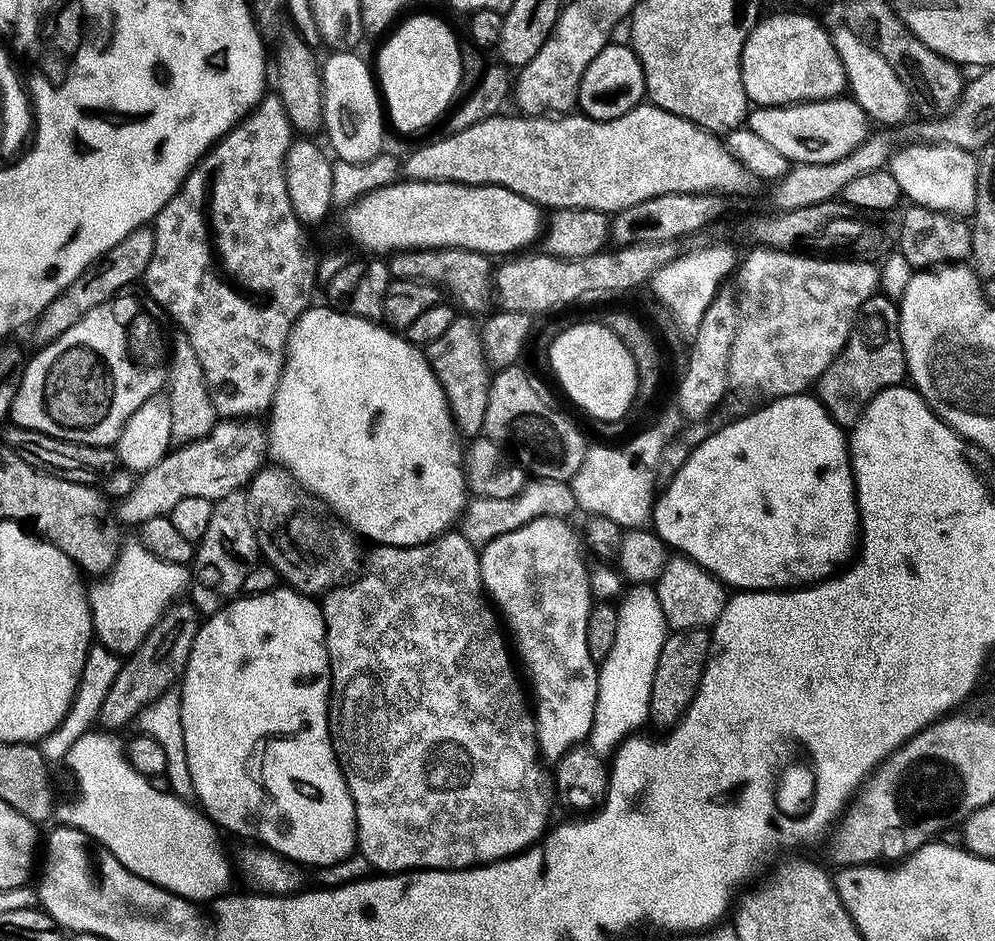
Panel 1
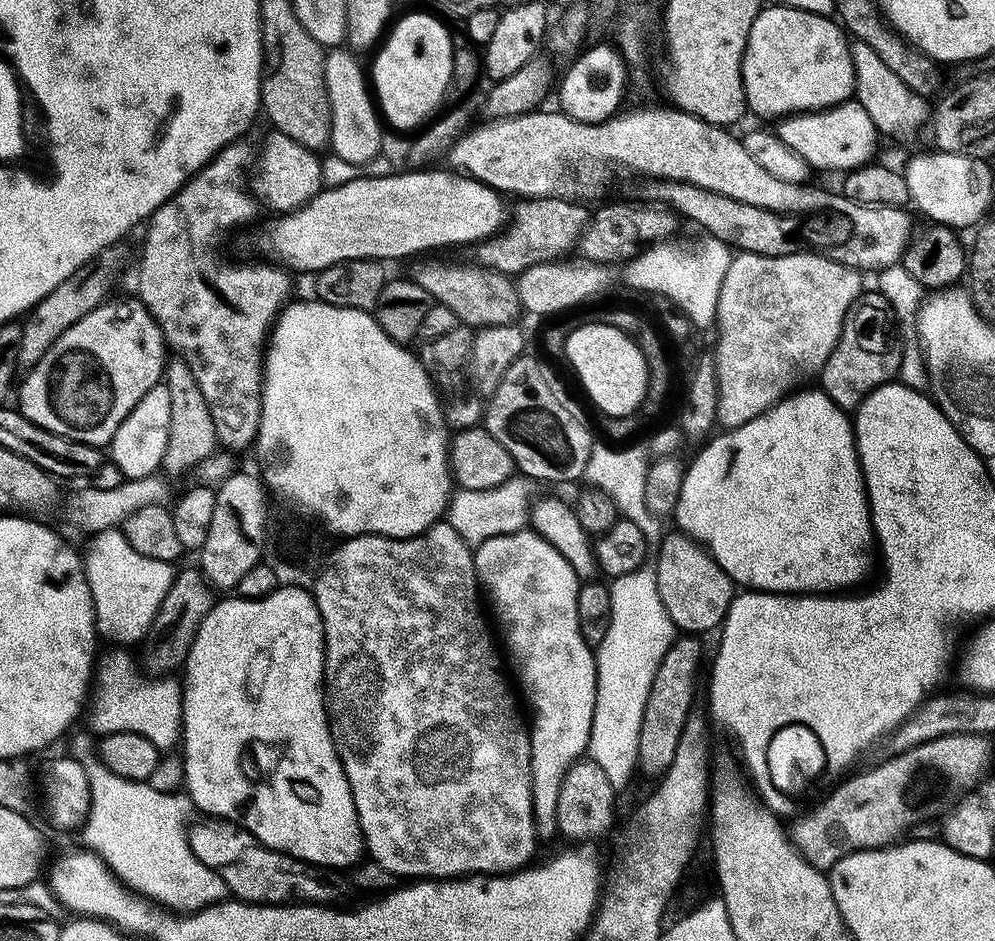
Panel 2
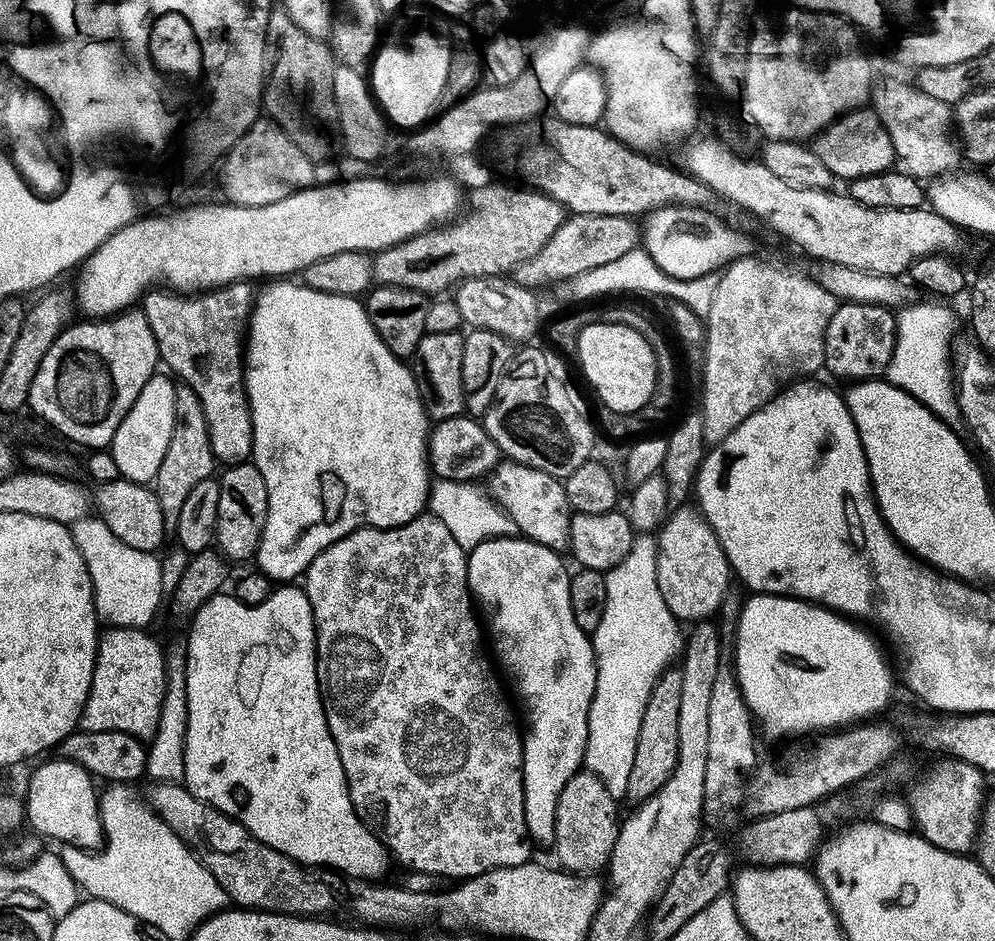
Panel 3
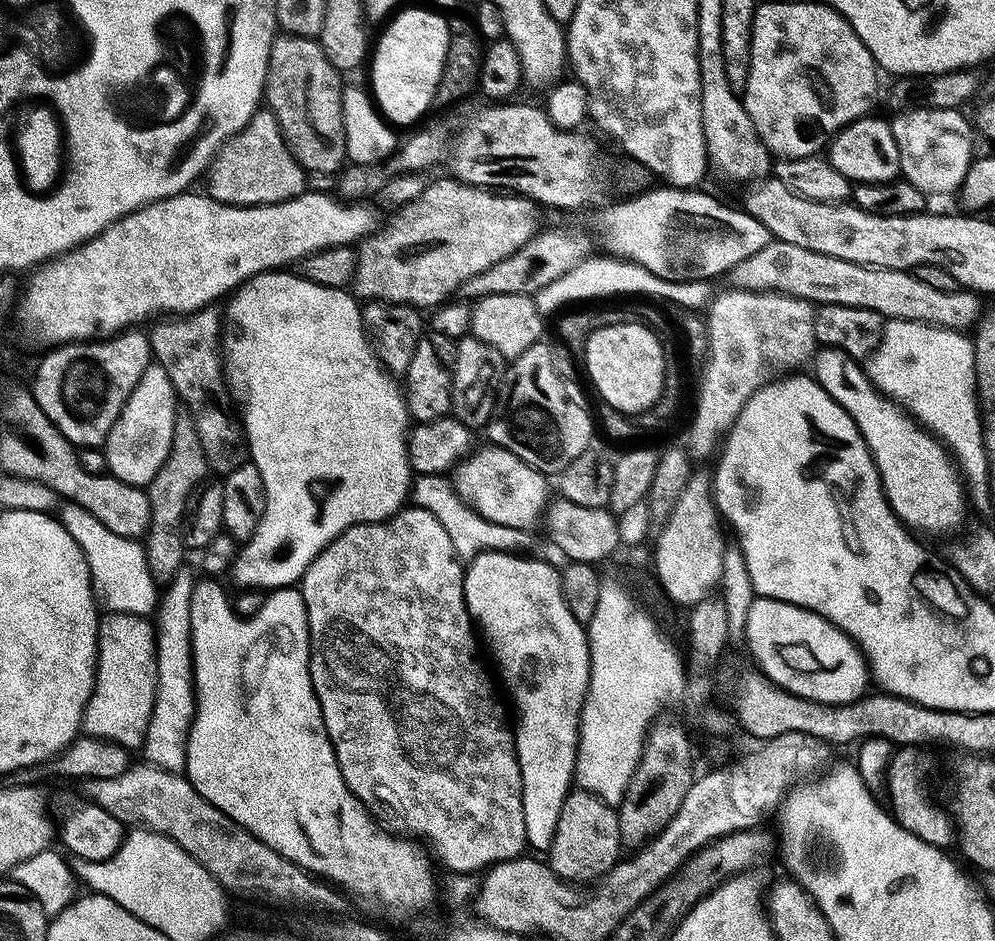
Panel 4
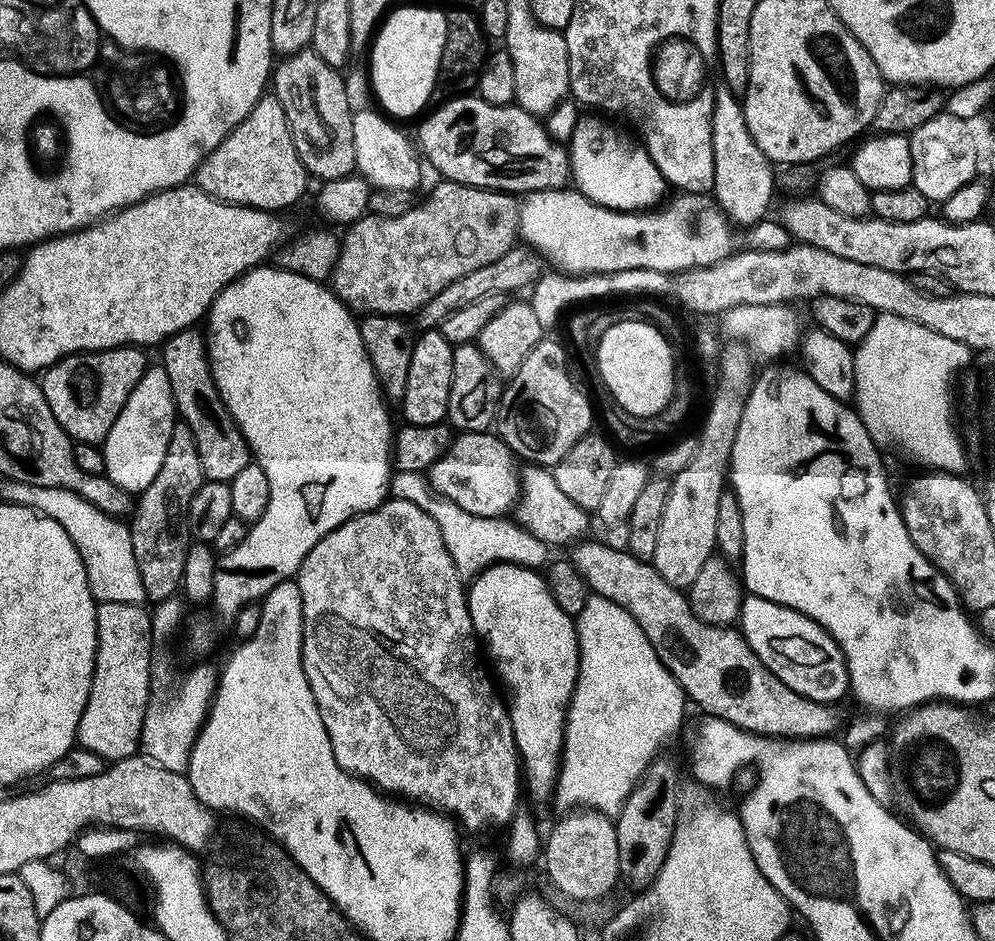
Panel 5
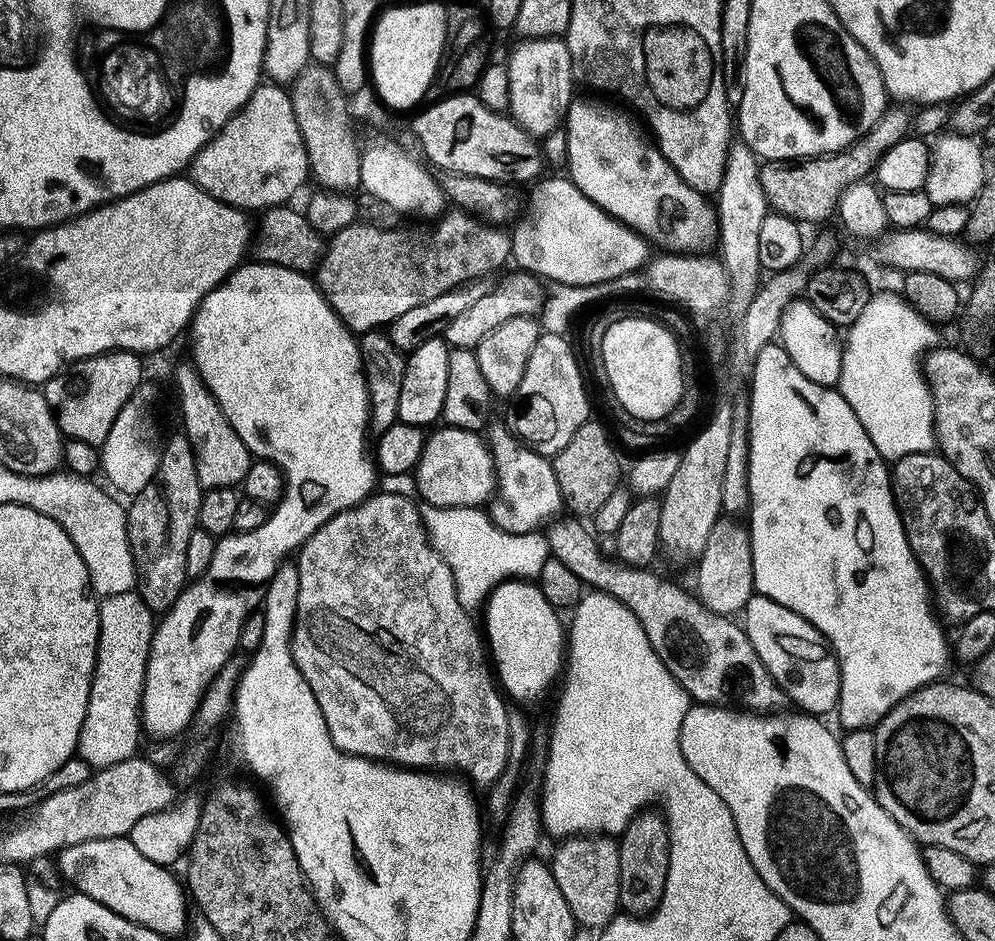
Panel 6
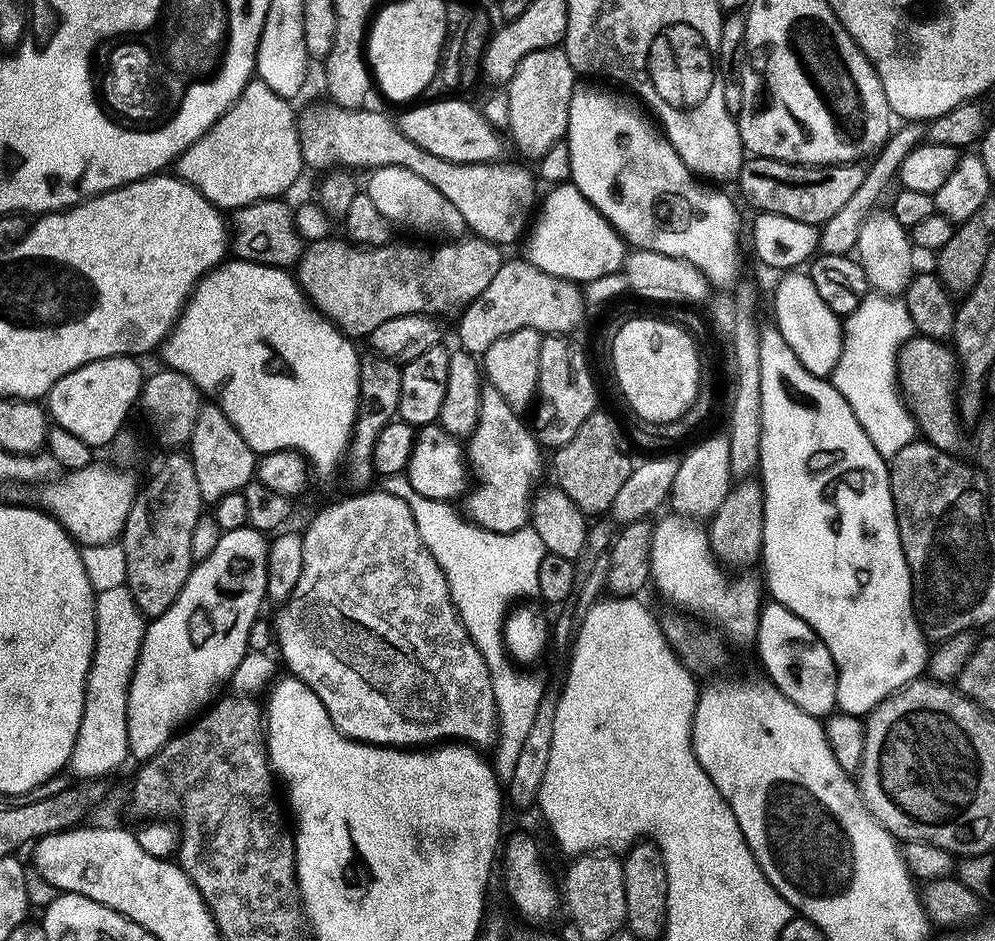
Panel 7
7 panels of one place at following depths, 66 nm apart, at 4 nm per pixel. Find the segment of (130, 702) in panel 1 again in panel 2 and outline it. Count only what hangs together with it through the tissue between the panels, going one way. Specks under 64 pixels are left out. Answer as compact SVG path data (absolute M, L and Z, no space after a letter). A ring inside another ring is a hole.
M193 566L184 568L181 572L179 569L173 575L170 590L166 590L166 598L162 598L162 606L158 606L158 614L154 618L152 629L148 631L146 643L143 645L143 667L152 674L175 673L188 659L190 646L194 646L194 638L206 614L210 614L213 603L214 589L200 568Z

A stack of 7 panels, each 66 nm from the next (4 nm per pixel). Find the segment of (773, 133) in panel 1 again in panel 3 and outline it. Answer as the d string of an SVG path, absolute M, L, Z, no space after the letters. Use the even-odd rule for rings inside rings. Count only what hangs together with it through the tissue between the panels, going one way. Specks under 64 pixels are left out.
M871 107L857 108L828 125L814 140L816 157L830 170L833 177L851 182L866 174L887 172L897 163L896 151L890 142L890 134L882 126L878 114Z

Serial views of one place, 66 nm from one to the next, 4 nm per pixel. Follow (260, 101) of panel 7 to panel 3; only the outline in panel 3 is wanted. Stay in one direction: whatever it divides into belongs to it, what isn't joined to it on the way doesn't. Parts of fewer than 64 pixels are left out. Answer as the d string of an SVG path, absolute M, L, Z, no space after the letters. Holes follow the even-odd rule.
M257 118L242 134L242 138L223 157L220 168L220 184L229 201L245 208L270 206L282 202L290 194L313 187L316 180L314 163L290 140L271 118Z

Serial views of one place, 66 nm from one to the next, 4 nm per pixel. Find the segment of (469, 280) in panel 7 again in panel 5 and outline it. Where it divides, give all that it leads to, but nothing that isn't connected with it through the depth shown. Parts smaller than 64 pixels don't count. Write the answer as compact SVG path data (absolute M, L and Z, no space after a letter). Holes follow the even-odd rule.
M441 179L440 184L432 188L432 193L424 201L413 203L404 214L397 217L384 217L373 214L365 214L359 220L347 225L343 229L342 239L340 241L340 253L338 262L334 266L330 277L330 287L332 293L339 298L344 305L356 314L388 315L397 317L407 317L409 314L415 314L420 308L426 306L436 294L439 294L452 282L462 278L463 275L470 274L471 271L478 270L479 267L487 266L490 262L495 262L498 258L510 251L517 243L520 230L520 214L518 204L515 199L507 192L493 192L490 188L471 188L465 184L455 184L452 180Z

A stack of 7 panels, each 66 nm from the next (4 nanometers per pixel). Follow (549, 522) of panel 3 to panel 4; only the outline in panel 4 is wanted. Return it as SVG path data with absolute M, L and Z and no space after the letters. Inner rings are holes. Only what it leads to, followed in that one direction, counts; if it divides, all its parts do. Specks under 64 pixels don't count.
M486 447L466 456L452 472L452 485L471 509L486 520L506 527L533 531L543 521L550 504L547 475L523 462L504 447Z

